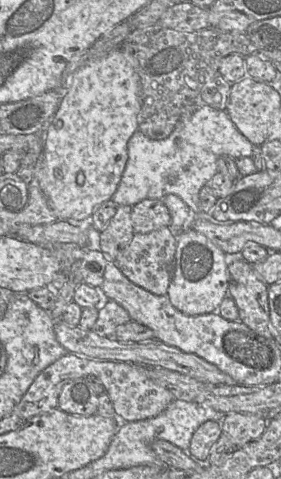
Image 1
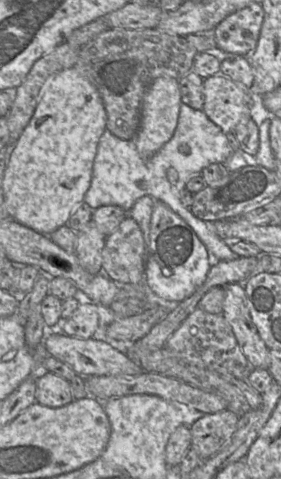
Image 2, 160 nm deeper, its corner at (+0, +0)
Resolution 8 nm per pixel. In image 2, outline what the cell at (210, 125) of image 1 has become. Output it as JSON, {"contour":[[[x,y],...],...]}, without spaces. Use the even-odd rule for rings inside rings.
{"contour":[[[181,103],[173,137],[149,159],[139,154],[133,140],[118,138],[107,130],[102,134],[93,164],[91,184],[83,202],[93,209],[113,205],[129,211],[139,198],[150,196],[162,201],[193,229],[213,261],[235,260],[239,256],[212,230],[213,223],[197,218],[181,202],[181,192],[190,179],[201,176],[202,170],[210,164],[225,164],[233,151],[225,133],[203,111]]]}

